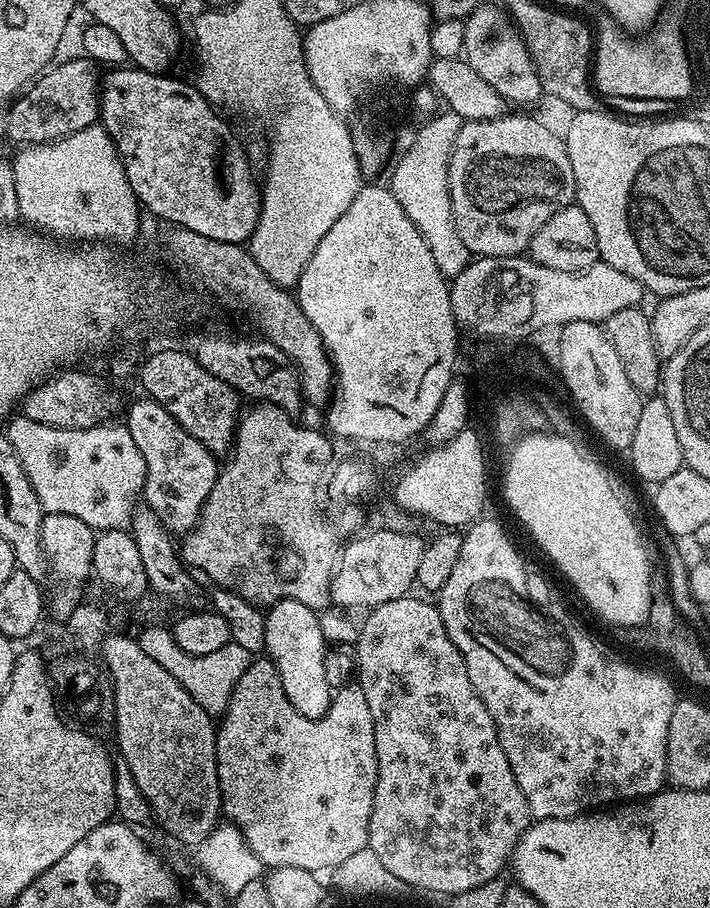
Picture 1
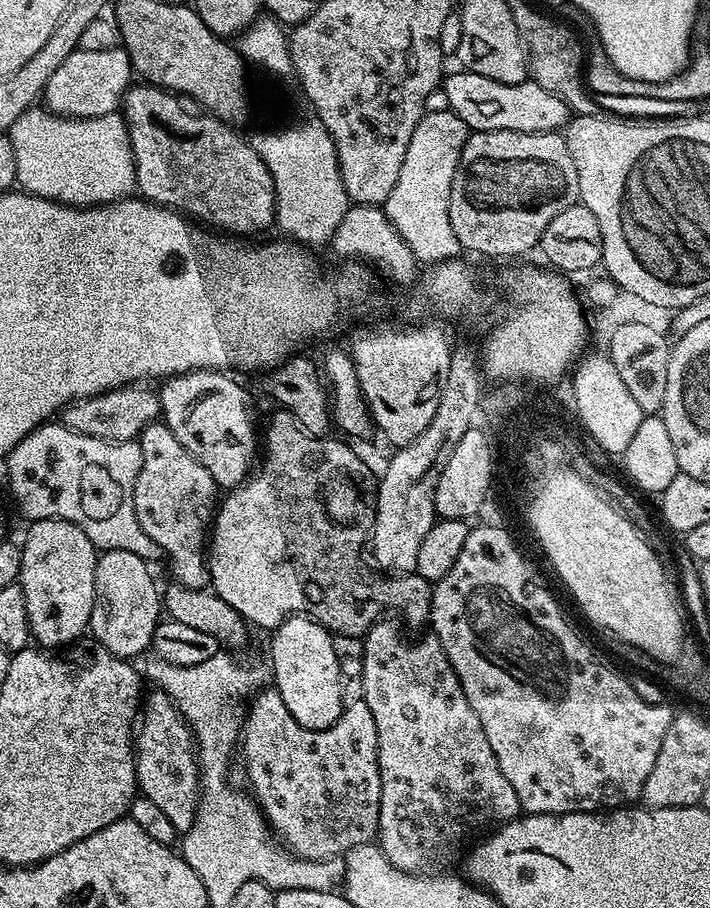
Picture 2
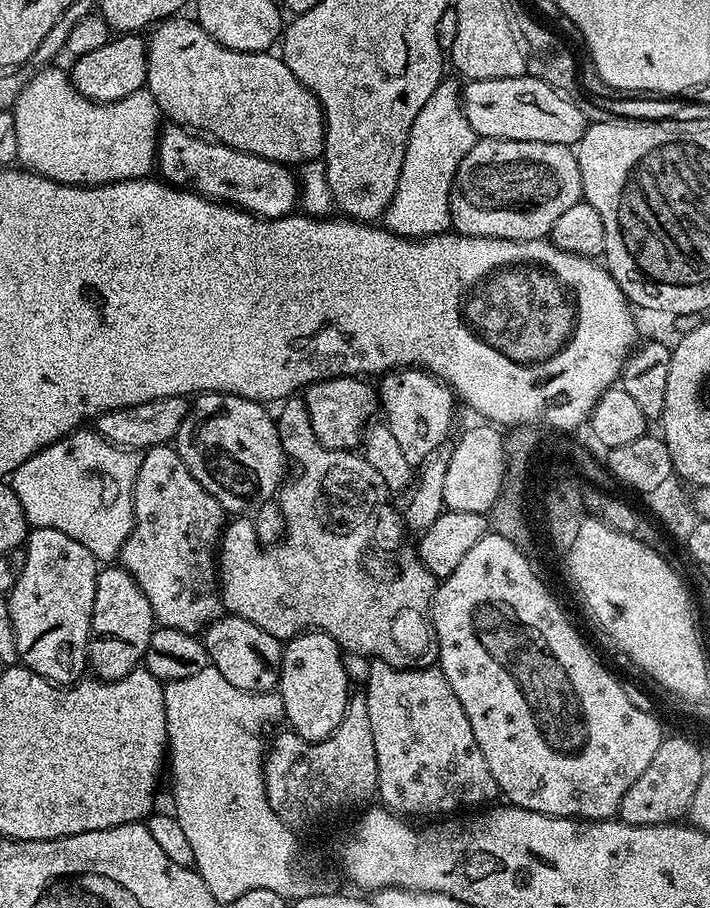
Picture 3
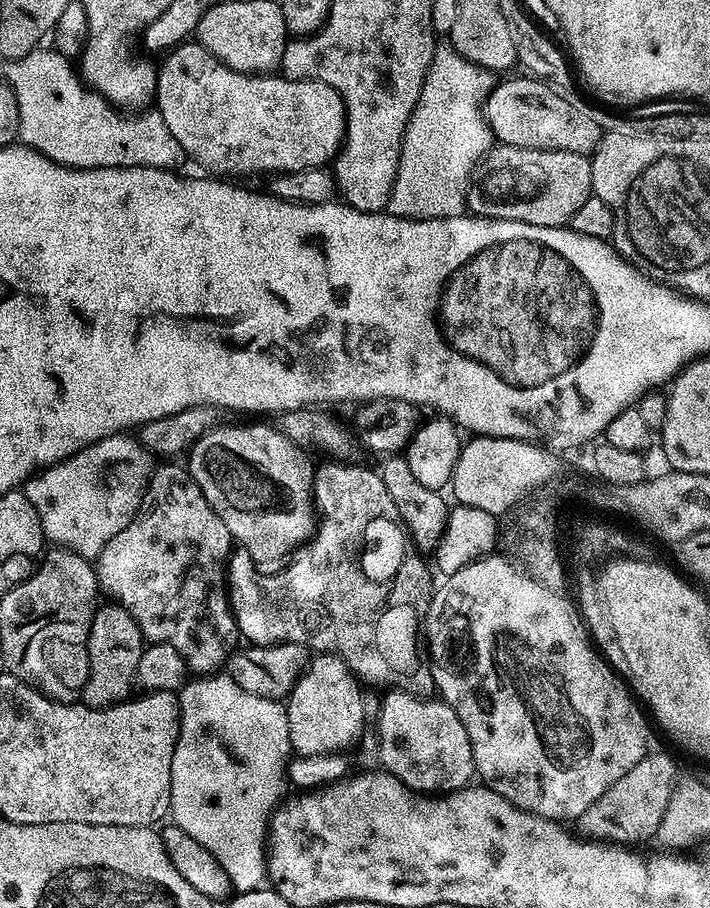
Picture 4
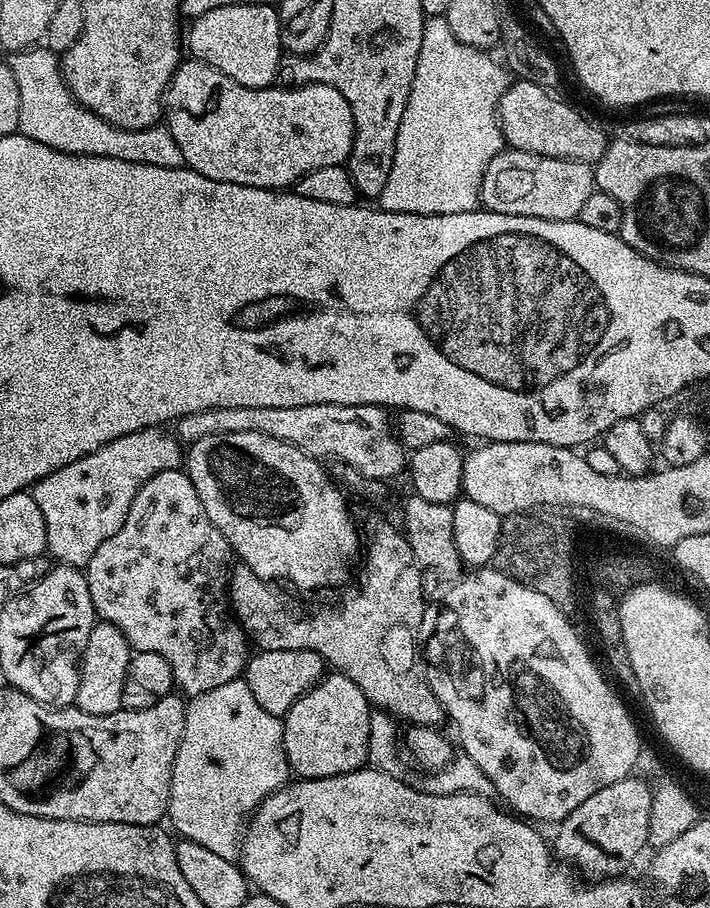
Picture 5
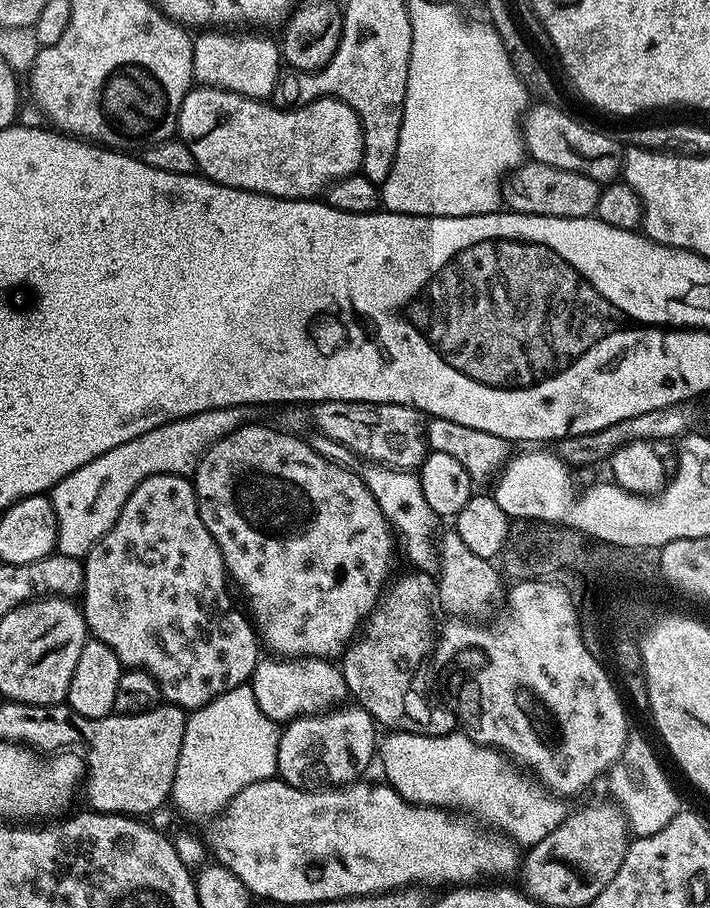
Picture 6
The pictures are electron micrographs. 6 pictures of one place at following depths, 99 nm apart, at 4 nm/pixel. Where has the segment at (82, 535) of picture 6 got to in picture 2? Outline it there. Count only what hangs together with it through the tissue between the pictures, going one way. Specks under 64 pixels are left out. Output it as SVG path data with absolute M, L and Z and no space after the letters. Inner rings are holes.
M60 422L41 424L6 457L8 463L8 486L16 498L25 521L65 520L74 522L88 535L90 542L100 552L110 550L130 550L149 562L161 555L161 550L142 530L134 510L134 486L142 470L142 450L136 440L127 440L121 444L111 444L102 438L90 438L64 427Z

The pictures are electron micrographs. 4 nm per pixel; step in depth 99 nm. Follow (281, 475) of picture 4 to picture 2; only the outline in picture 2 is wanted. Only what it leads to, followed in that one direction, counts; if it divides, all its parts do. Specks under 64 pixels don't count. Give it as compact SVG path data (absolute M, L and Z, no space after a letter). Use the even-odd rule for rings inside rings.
M207 368L167 377L160 386L162 420L174 438L210 470L210 478L214 478L221 489L239 488L258 460L256 408L252 405L251 394L229 373Z

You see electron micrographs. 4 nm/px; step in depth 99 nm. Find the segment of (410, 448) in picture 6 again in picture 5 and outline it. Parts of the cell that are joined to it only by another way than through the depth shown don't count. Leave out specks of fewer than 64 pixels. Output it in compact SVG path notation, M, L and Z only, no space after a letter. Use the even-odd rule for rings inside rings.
M311 404L310 406L222 406L221 408L211 408L210 410L202 410L198 414L186 414L182 419L175 421L174 435L181 445L191 446L194 442L198 442L202 438L210 438L214 434L266 434L266 438L278 438L278 442L286 442L290 446L294 446L298 450L302 450L306 454L317 458L325 458L329 461L341 460L350 466L354 466L354 470L358 470L358 474L362 474L365 480L378 480L388 482L391 476L396 476L400 471L406 468L406 449L400 443L400 437L394 431L394 420L389 409L379 404Z

